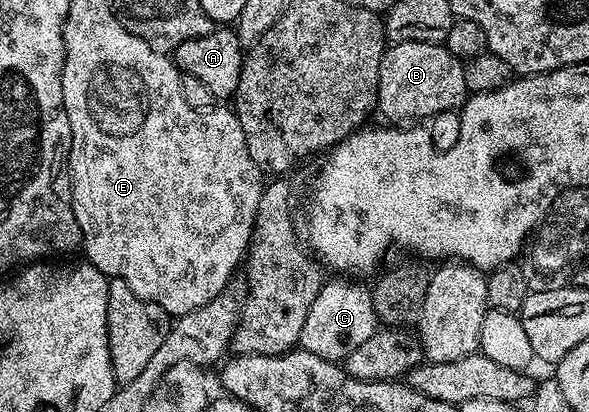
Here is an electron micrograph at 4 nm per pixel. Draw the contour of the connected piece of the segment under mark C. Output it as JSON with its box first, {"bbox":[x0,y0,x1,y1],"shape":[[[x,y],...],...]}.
{"bbox":[299,279,379,363],"shape":[[[353,279],[326,280],[321,286],[319,295],[315,295],[315,303],[311,303],[311,311],[307,311],[307,320],[303,322],[303,331],[299,342],[300,348],[311,351],[311,355],[319,355],[319,359],[327,359],[334,363],[344,362],[351,351],[377,332],[379,322],[373,306],[373,295]]]}

